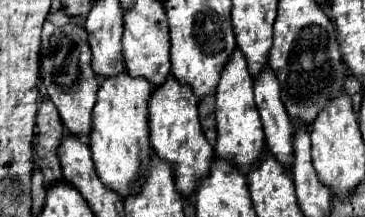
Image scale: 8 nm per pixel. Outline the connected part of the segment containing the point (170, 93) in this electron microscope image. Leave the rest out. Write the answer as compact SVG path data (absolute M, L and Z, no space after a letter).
M173 77L167 83L153 91L149 101L149 127L151 127L151 147L155 155L171 163L175 175L175 187L183 197L193 195L193 179L209 171L209 159L213 159L213 147L207 143L197 115L197 97L189 91L187 85L177 83Z

